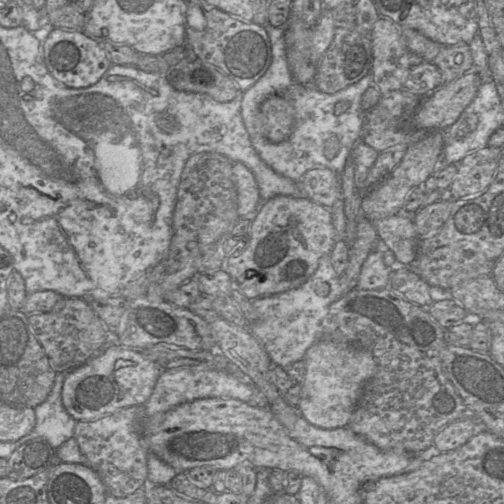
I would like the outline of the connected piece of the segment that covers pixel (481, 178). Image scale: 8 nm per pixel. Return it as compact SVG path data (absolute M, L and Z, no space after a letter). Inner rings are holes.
M486 146L464 157L458 164L458 171L450 185L451 197L456 200L479 195L492 183L501 148Z

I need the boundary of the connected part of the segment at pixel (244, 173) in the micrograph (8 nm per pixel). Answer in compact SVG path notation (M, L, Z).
M234 162L232 171L237 190L238 214L241 218L256 211L262 199L255 177L247 166L241 162Z

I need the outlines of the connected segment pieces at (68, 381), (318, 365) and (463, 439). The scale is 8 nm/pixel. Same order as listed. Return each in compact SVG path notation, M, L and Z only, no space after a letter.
M119 344L108 347L83 365L67 372L62 388L63 406L79 422L96 420L120 409L145 405L162 370L140 350Z
M317 339L304 356L306 367L298 410L311 425L322 429L348 427L368 380L376 372L372 353L352 344Z
M474 418L454 421L437 433L433 448L437 453L456 450L472 438L480 428L480 423Z

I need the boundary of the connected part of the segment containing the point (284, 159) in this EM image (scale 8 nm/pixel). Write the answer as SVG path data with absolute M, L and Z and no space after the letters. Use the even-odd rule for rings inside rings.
M266 23L264 28L271 43L271 63L262 77L243 92L241 101L241 116L252 146L260 158L276 173L297 183L305 172L317 167L326 167L341 175L348 158L350 158L352 148L358 141L361 141L366 113L361 108L361 99L364 92L373 85L373 75L369 72L358 82L333 94L323 93L314 85L302 85L293 79L290 72L286 52L285 28L274 27L269 23ZM272 95L278 95L288 100L295 111L292 133L280 143L272 143L261 134L260 106ZM339 102L348 102L349 107L343 113L336 115L335 105ZM331 137L339 139L340 149L334 158L327 159L323 152L324 144Z

